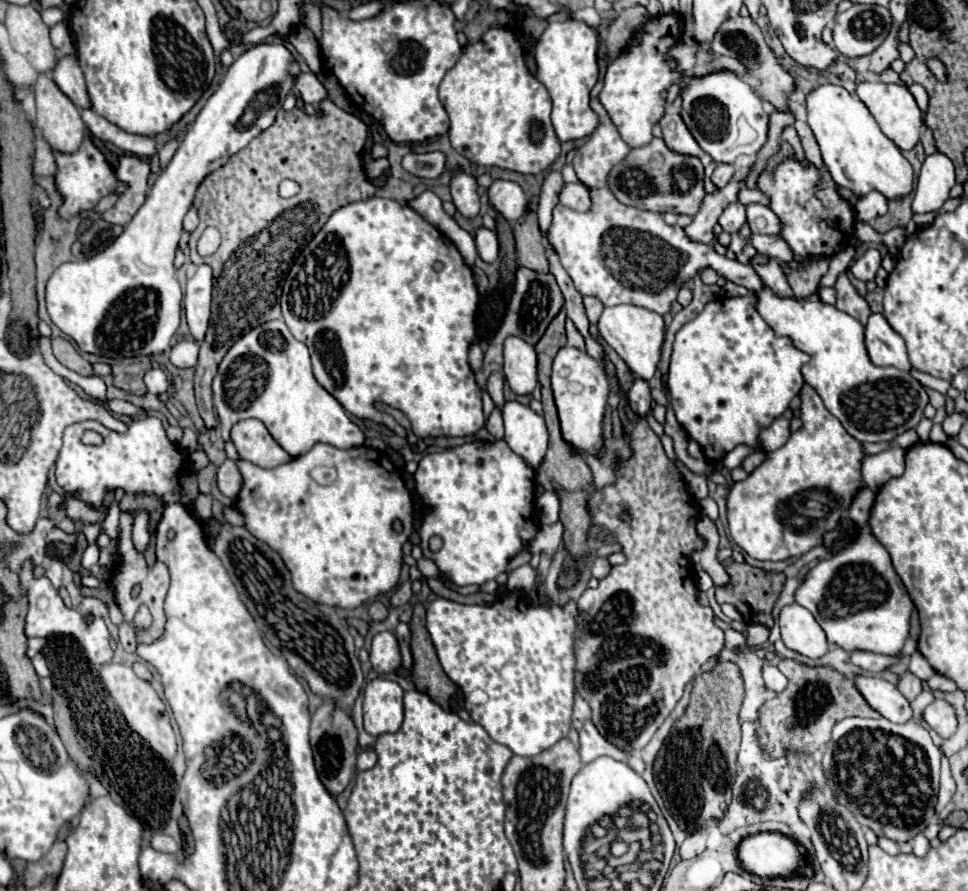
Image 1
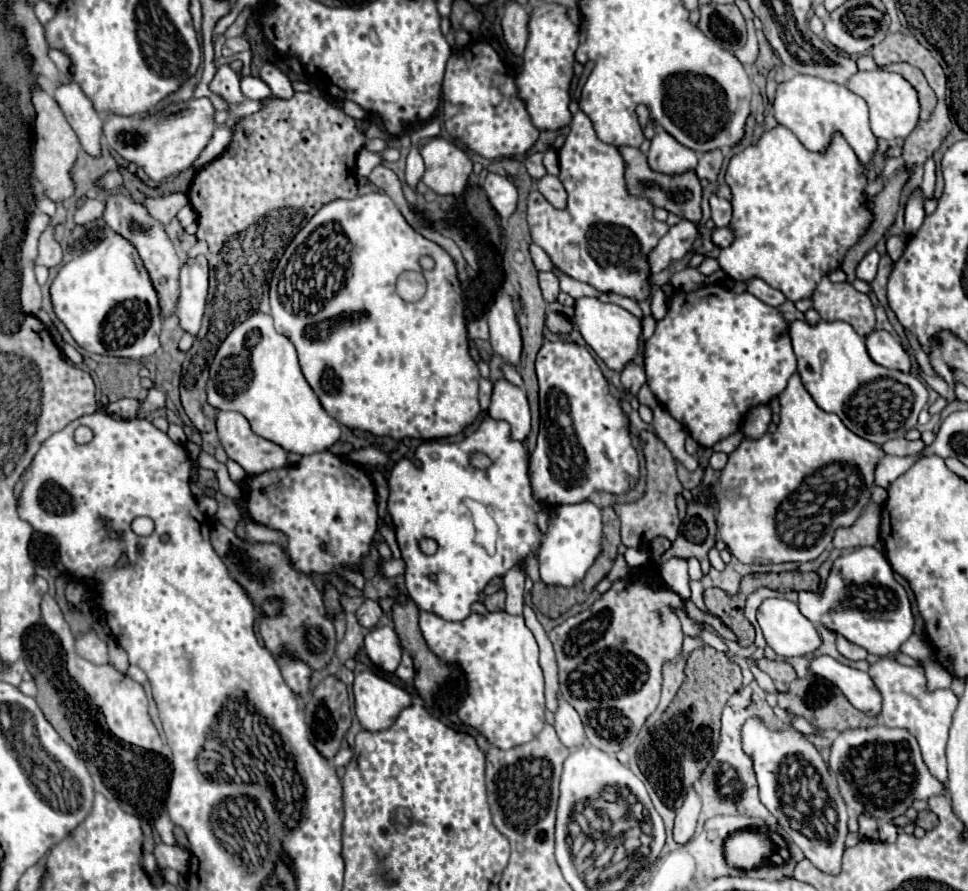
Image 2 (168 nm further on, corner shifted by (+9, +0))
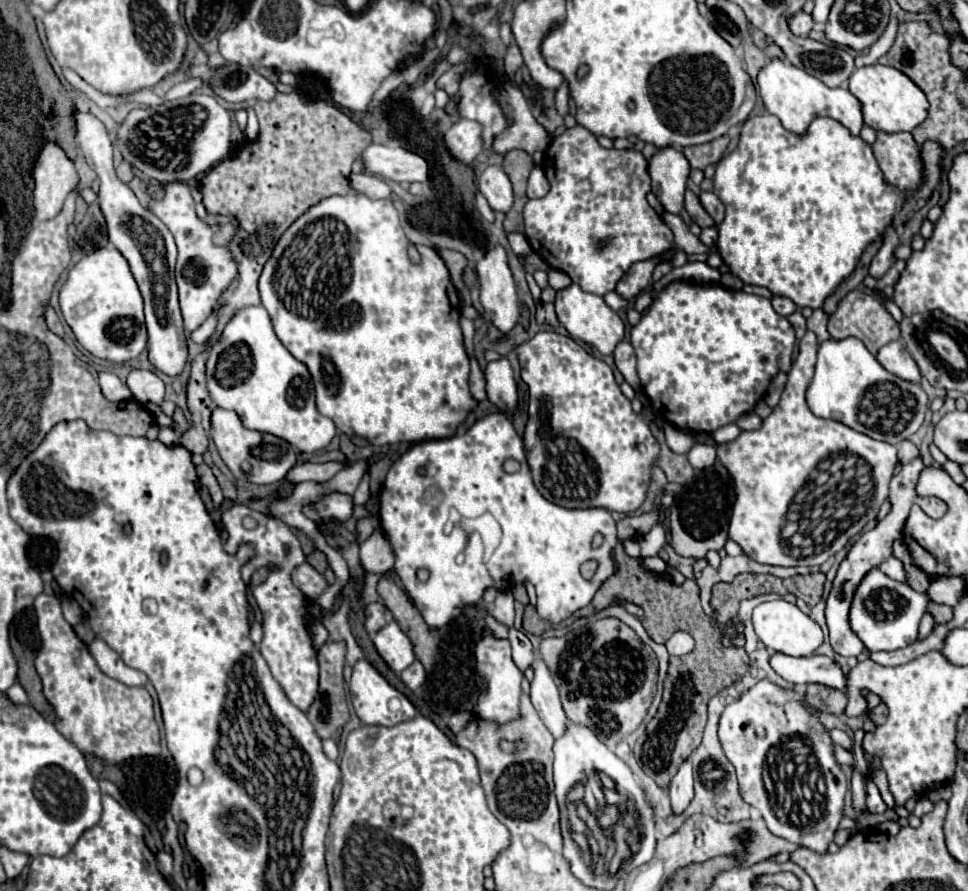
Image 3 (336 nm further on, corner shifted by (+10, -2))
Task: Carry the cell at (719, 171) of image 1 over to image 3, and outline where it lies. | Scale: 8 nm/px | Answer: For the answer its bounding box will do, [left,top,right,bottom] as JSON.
[683,136,729,170]

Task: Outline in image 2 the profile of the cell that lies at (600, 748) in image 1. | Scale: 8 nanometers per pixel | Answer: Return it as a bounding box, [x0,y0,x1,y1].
[554,696,586,748]

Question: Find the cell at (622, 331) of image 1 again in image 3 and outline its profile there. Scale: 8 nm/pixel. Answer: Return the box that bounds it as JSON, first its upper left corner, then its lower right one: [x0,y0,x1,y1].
[555,284,625,356]

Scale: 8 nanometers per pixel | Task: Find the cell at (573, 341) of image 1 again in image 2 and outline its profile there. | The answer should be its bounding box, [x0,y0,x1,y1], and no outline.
[546,312,572,334]

